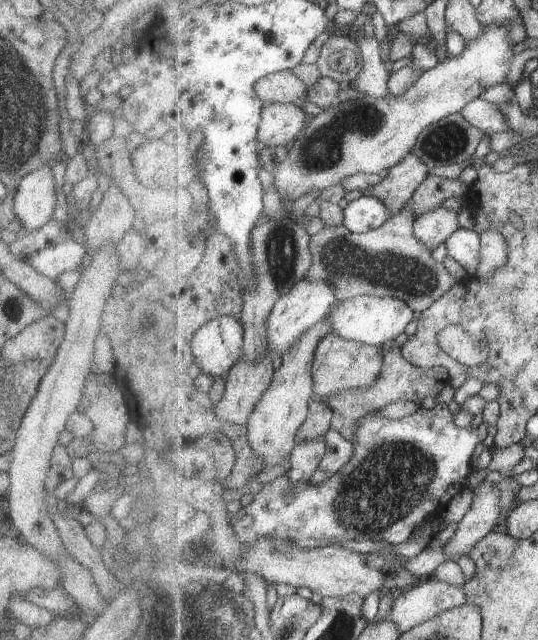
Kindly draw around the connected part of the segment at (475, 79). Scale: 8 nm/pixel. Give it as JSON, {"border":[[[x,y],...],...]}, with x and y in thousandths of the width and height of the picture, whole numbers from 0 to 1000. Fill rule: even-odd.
{"border":[[[941,38],[901,41],[900,52],[868,67],[866,77],[853,88],[831,88],[809,106],[797,108],[784,120],[745,150],[721,147],[712,153],[677,150],[632,159],[617,169],[576,186],[576,192],[559,205],[546,223],[539,223],[539,239],[513,261],[509,294],[522,313],[543,316],[576,298],[599,297],[634,286],[641,277],[664,270],[703,272],[730,263],[758,244],[777,214],[797,195],[857,175],[875,158],[888,155],[914,134],[948,130],[946,114],[955,92],[955,66],[948,58],[950,45]]]}

